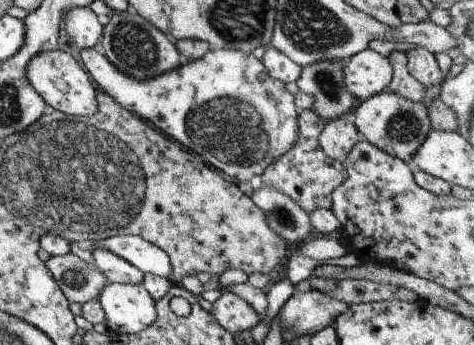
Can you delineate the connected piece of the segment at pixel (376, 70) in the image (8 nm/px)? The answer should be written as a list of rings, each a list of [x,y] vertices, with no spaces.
[[[367,48],[344,61],[342,73],[345,88],[360,102],[387,90],[393,69],[387,57]]]

